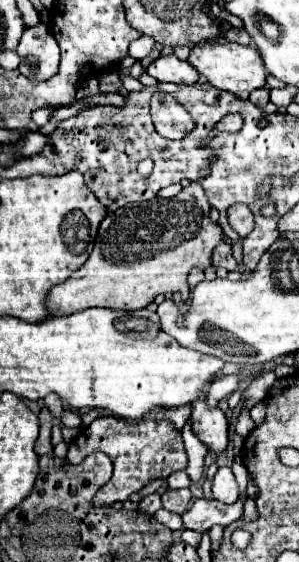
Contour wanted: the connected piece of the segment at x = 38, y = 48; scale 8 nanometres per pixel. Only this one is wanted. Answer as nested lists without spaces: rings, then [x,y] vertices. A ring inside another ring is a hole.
[[[38,23],[36,27],[26,29],[16,51],[22,57],[18,67],[22,75],[36,81],[44,81],[56,75],[60,65],[60,49],[48,25]]]

